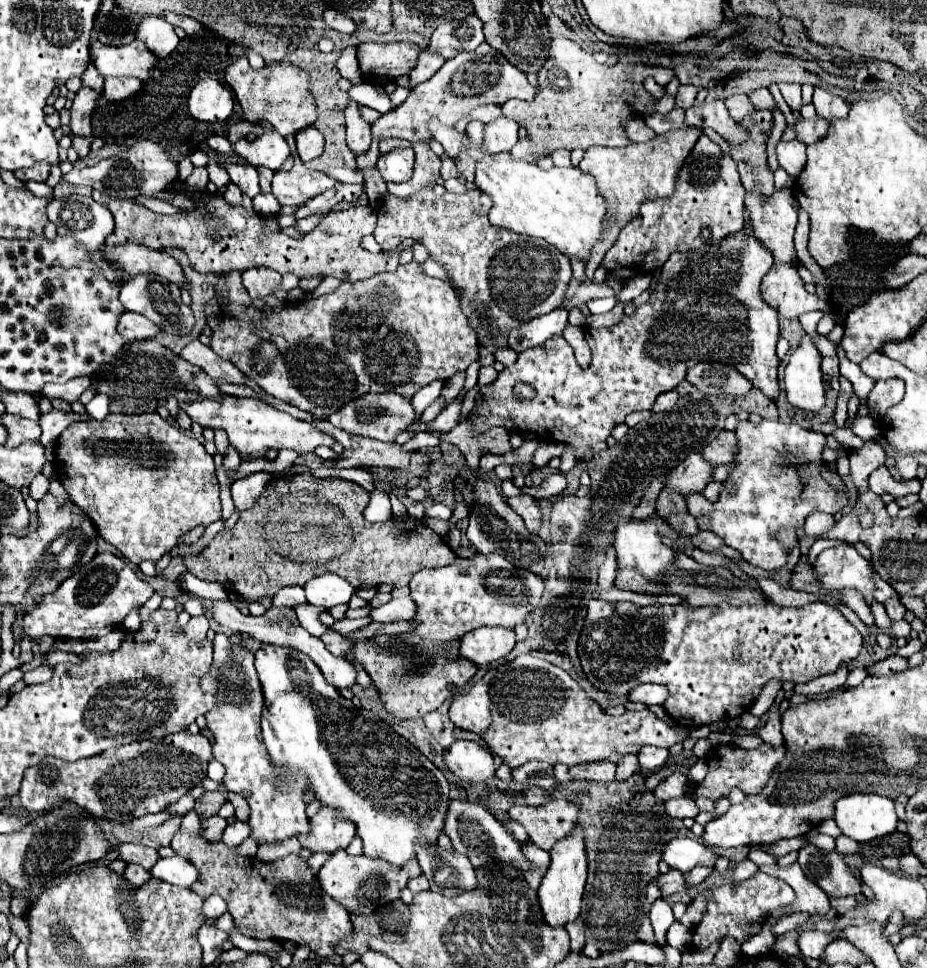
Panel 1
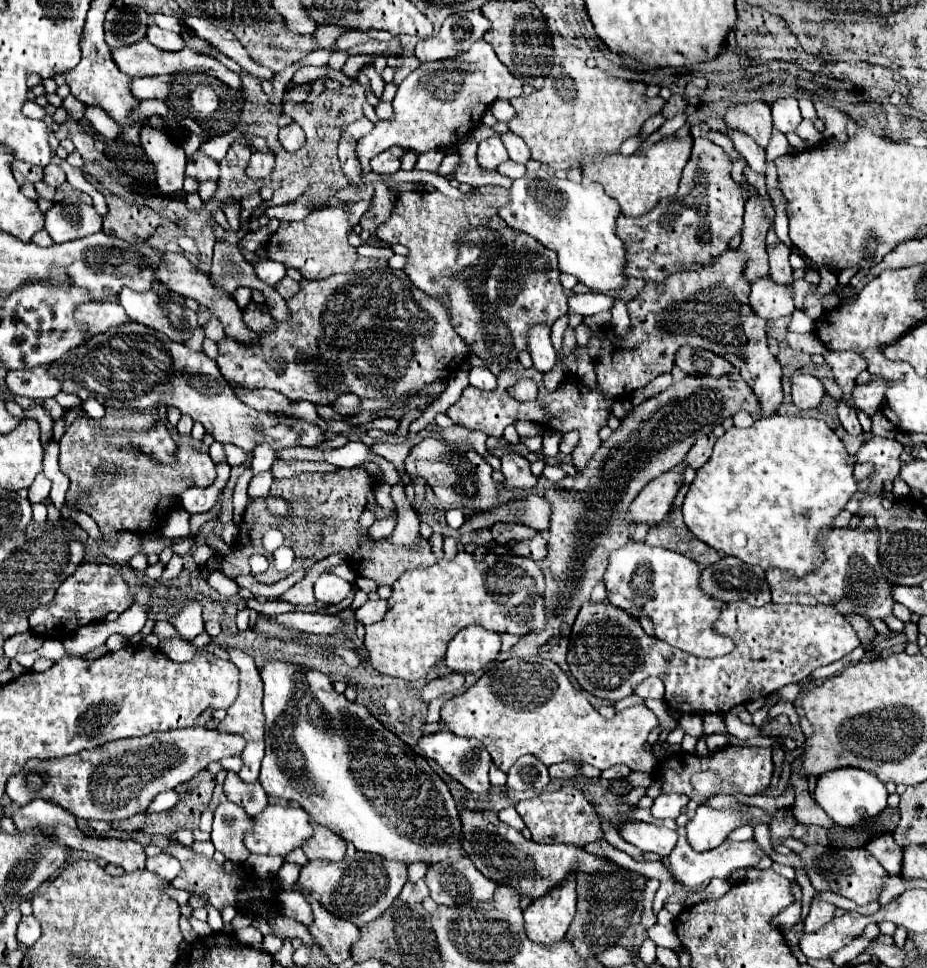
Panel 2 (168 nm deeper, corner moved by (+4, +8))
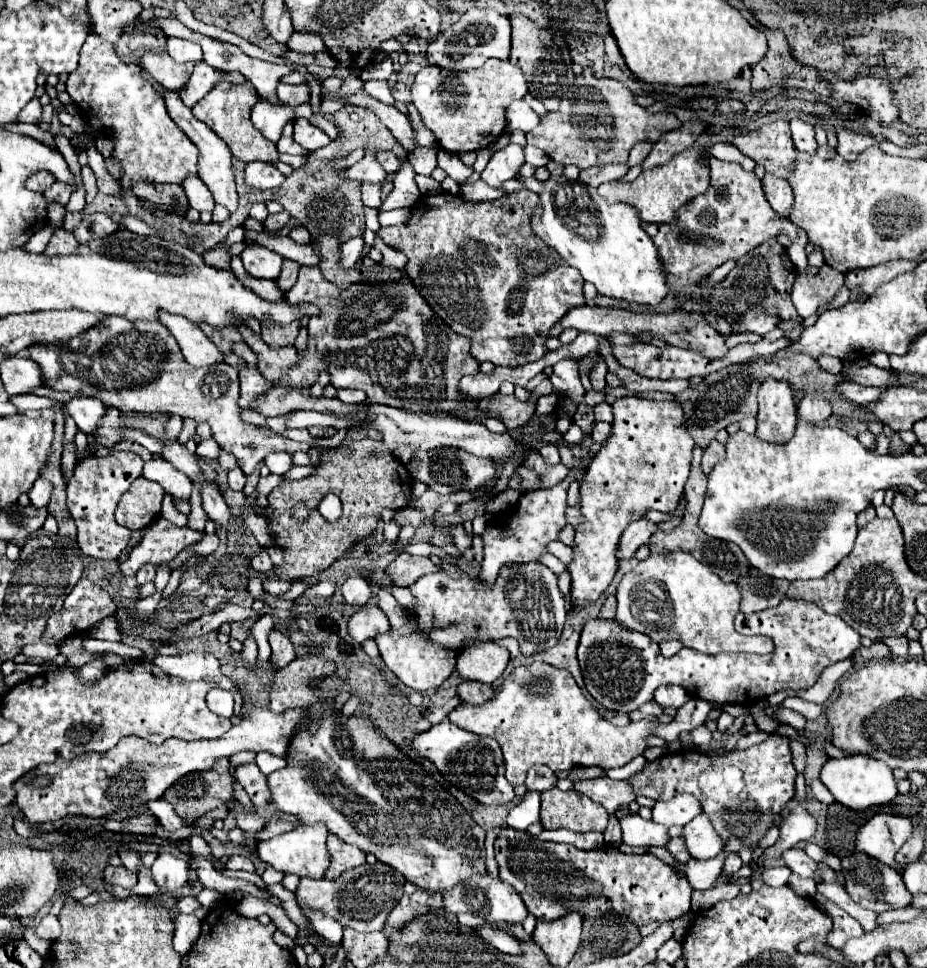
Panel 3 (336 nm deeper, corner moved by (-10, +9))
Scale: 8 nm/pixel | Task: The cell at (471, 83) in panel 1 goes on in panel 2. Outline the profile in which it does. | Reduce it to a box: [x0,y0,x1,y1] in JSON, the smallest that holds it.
[358,39,522,173]

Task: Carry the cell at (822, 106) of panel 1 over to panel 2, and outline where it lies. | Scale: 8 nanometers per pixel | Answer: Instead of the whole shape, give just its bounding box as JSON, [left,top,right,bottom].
[814,99,848,143]

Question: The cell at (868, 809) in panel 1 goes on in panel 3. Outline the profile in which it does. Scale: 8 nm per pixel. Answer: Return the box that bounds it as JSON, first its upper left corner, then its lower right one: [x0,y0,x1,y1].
[820,754,898,810]

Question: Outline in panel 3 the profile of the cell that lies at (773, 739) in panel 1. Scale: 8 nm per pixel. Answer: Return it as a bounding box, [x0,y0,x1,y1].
[764,808,816,860]

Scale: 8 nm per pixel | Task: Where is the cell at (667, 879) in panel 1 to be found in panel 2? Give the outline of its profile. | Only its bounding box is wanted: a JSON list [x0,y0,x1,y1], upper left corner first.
[669,827,764,887]

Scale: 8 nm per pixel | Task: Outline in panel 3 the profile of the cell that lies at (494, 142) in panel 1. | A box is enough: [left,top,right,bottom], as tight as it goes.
[480,144,524,188]

